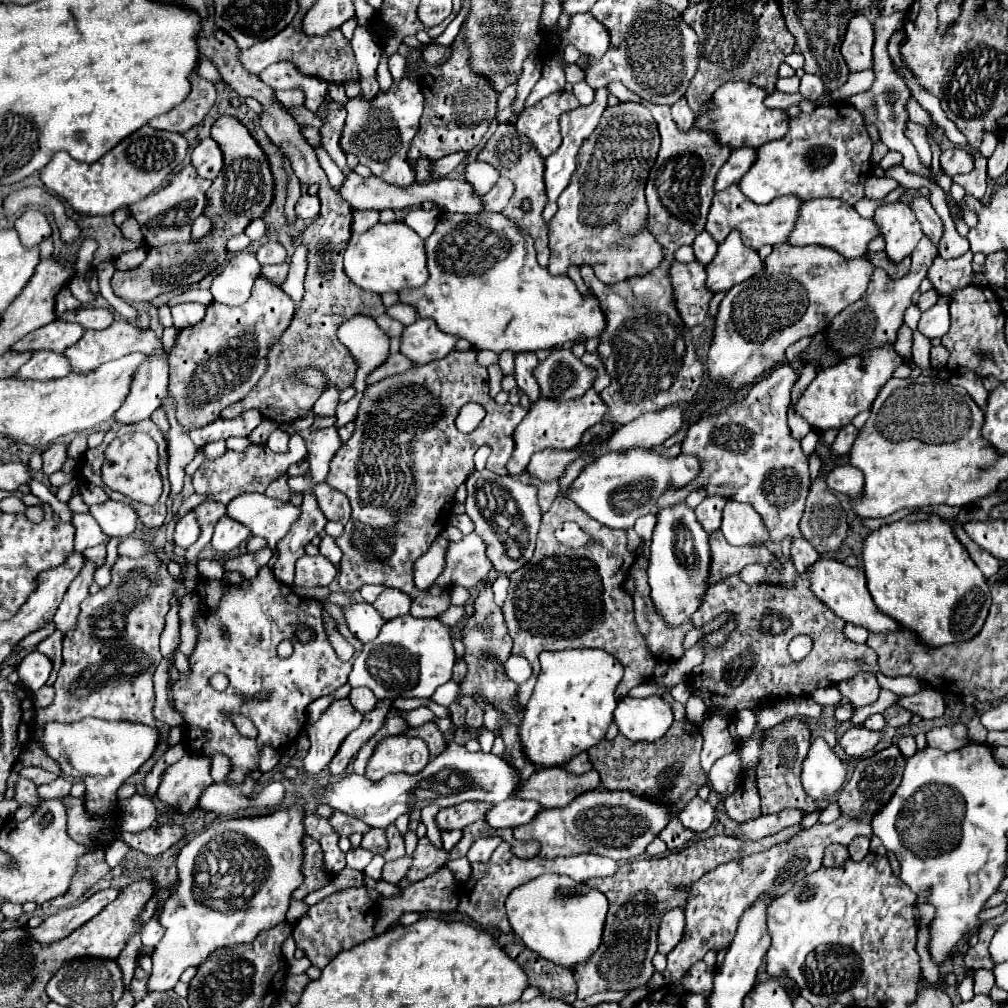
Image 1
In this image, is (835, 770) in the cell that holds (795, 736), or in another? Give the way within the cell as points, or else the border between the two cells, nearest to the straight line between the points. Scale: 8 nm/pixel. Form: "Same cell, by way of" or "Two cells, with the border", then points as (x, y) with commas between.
Two cells, with the border (812, 739), (809, 752), (802, 764), (800, 784), (802, 784), (805, 793), (815, 800)

